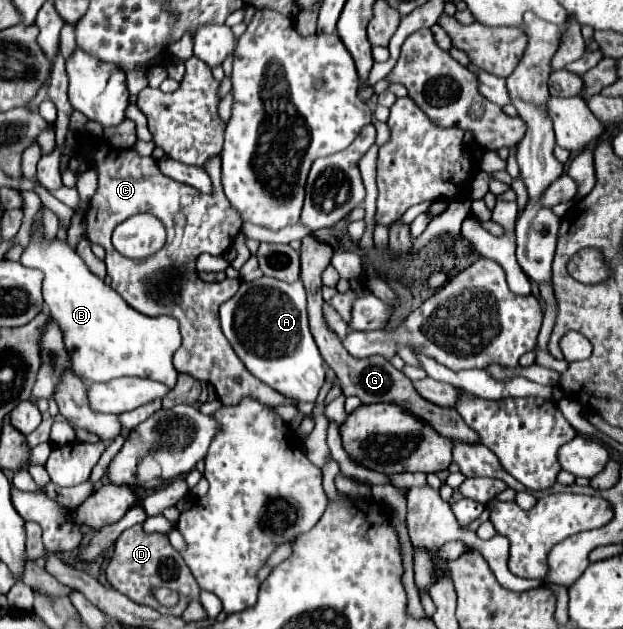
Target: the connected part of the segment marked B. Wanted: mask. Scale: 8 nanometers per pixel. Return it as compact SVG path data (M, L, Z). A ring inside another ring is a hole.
M43 222L39 224L31 224L31 236L35 232L41 232L39 240L29 240L29 246L23 250L21 254L21 264L27 268L37 268L45 274L45 292L43 292L43 300L51 310L51 316L59 322L59 326L63 328L63 338L67 344L67 350L71 352L71 360L73 360L73 368L75 374L87 382L107 382L119 376L141 376L141 378L151 378L151 380L159 380L167 386L175 386L177 382L177 370L173 368L173 354L181 344L181 334L179 334L179 326L177 320L171 316L157 316L157 318L149 318L145 314L139 314L137 310L131 310L125 300L111 288L107 286L101 278L97 278L87 264L83 262L83 258L77 254L75 248L71 248L67 244L67 240L59 240L53 238L49 240L45 236L45 226Z

